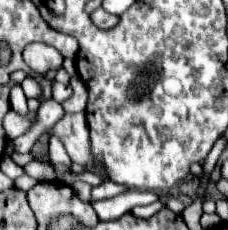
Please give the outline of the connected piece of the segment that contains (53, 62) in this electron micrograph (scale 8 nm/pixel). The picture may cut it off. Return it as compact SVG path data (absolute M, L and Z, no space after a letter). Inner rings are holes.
M29 44L29 48L25 48L23 52L25 62L39 74L45 74L51 68L59 68L63 64L63 56L59 50L55 50L53 46L45 46L45 44Z

